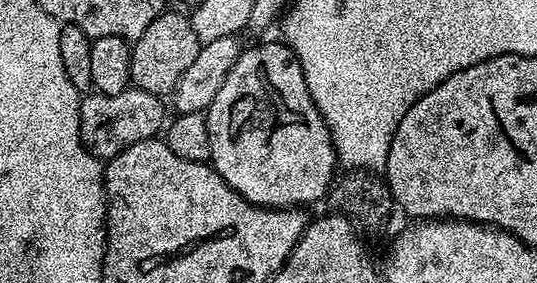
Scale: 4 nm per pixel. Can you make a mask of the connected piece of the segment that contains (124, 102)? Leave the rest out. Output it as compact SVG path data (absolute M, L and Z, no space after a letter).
M136 87L119 91L119 95L90 92L81 99L79 111L81 141L87 147L87 151L91 151L91 155L102 159L119 155L135 143L152 141L162 132L167 121L165 105L161 101L164 100L158 94L148 93Z

